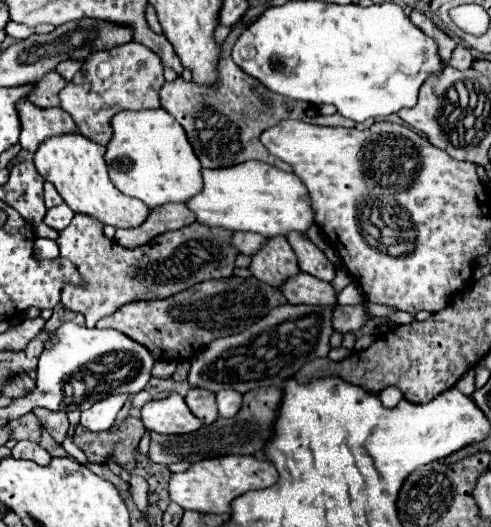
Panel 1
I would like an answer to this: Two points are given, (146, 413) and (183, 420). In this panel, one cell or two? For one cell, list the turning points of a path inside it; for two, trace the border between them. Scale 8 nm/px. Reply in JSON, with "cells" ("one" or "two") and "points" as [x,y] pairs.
{"cells":"one","points":[[165,409]]}

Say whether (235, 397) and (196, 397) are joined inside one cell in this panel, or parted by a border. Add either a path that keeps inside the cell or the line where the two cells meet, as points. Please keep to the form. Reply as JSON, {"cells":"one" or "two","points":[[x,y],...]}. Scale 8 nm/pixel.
{"cells":"two","points":[[216,393],[216,403],[218,406],[219,417]]}

